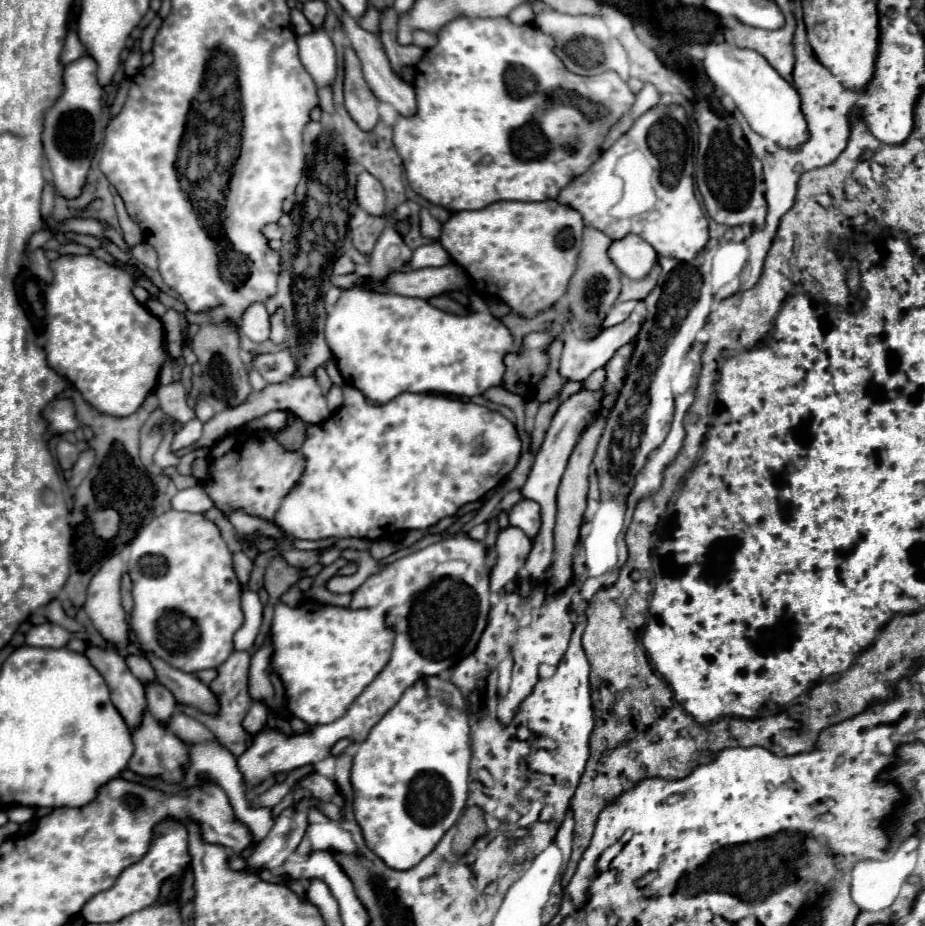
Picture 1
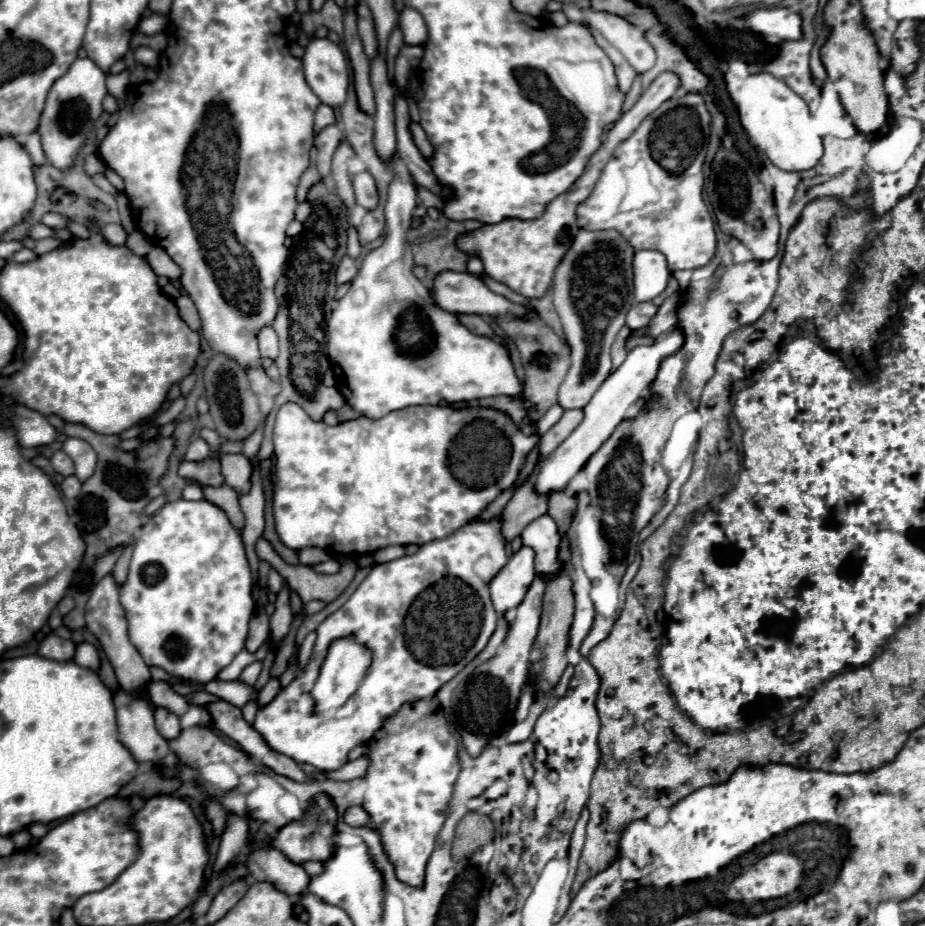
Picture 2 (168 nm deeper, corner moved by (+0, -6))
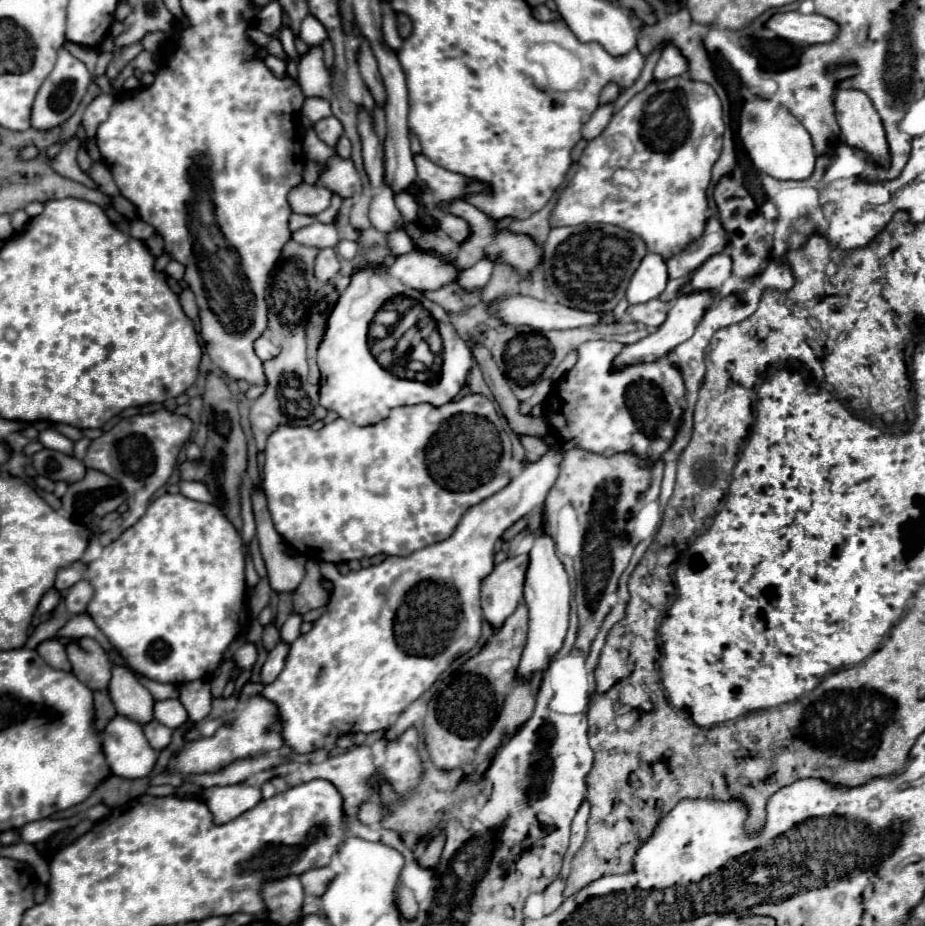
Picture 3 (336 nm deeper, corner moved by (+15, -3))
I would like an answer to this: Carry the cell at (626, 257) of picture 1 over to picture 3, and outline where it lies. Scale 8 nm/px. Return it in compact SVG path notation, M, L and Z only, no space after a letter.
M649 253L641 261L635 275L631 277L631 283L627 289L627 301L631 305L647 303L665 291L667 281L669 281L669 275L667 275L665 261L657 253Z

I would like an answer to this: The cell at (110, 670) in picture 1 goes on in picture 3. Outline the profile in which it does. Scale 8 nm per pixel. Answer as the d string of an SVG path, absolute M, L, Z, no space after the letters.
M115 717L103 731L103 753L113 775L123 779L149 777L157 753L149 747L143 727L127 717Z

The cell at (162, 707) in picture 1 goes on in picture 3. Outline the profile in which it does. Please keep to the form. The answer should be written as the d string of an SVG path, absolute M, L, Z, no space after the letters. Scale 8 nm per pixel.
M153 721L153 723L147 723L145 727L143 727L143 731L145 731L145 737L147 737L147 741L149 741L149 745L155 749L155 751L161 751L161 749L165 749L169 743L171 743L171 729L167 729L167 727L163 727L163 725L159 725L157 721Z

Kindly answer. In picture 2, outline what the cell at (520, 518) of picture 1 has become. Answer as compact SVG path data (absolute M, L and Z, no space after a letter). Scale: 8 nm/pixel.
M544 514L536 520L532 520L520 534L522 544L530 546L536 552L536 572L544 574L548 580L552 574L560 570L558 558L558 546L560 546L560 534L556 522Z

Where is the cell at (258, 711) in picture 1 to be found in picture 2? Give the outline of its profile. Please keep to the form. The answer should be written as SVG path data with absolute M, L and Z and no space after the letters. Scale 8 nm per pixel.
M270 680L270 682L260 690L260 694L258 694L258 698L256 698L258 708L262 708L264 704L270 704L270 702L276 698L278 692L280 692L280 684L278 684L278 680Z

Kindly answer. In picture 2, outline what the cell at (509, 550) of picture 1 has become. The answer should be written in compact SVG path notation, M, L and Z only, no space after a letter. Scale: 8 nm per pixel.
M522 546L490 582L490 594L496 612L504 614L506 610L518 606L534 576L534 552L532 548Z

